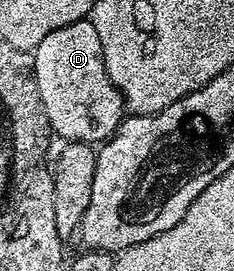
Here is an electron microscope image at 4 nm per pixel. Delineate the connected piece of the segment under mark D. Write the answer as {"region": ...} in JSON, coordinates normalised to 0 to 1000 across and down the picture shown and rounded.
{"region":[[[363,63],[299,92],[265,92],[265,107],[231,107],[231,122],[197,122],[197,137],[179,137],[154,185],[137,192],[137,221],[145,284],[162,299],[162,351],[179,358],[197,432],[235,494],[261,498],[252,509],[274,520],[397,535],[423,535],[474,513],[500,469],[513,465],[521,369],[509,336],[453,269],[436,151],[419,151],[419,107],[402,107],[389,66]]]}

